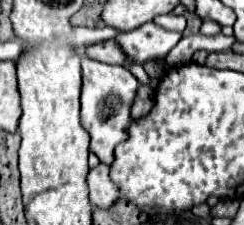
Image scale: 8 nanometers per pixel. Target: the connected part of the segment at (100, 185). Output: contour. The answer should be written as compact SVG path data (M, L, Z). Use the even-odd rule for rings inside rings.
M99 163L89 171L87 187L89 187L89 199L95 207L111 207L111 203L119 197L117 187L109 179L109 167L105 163Z

